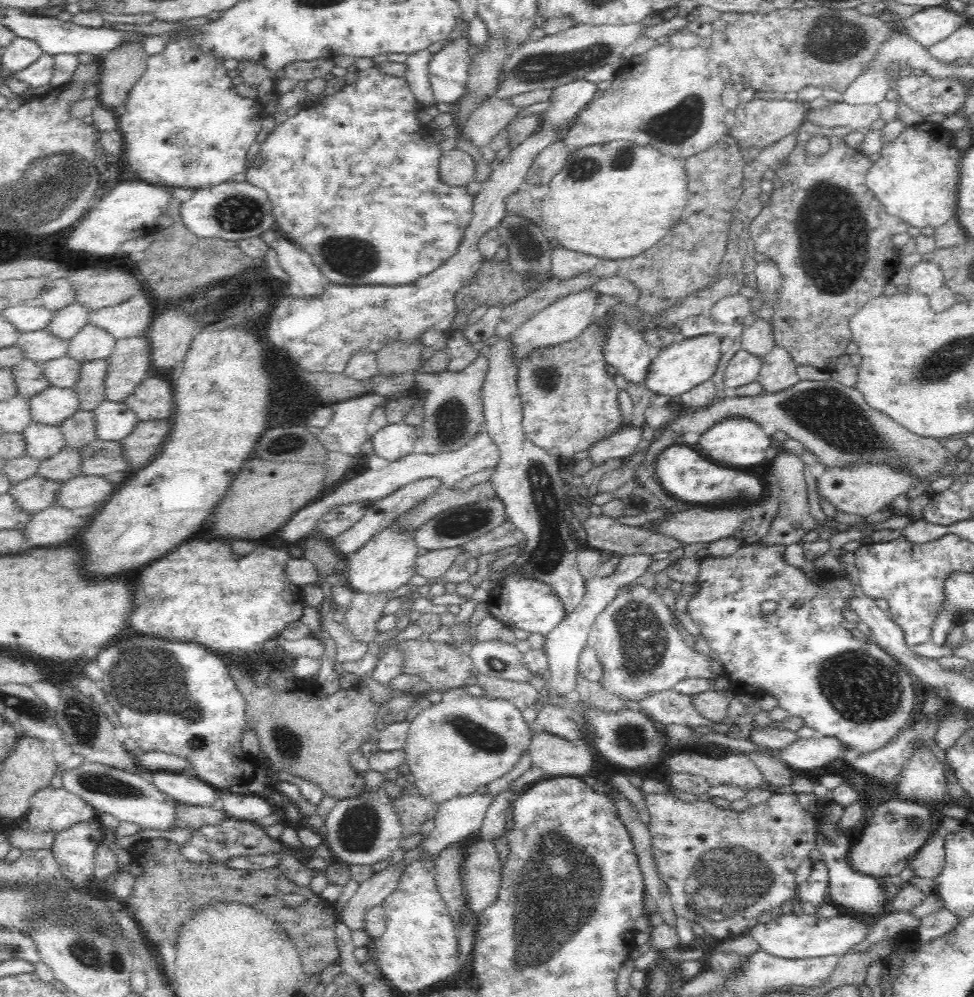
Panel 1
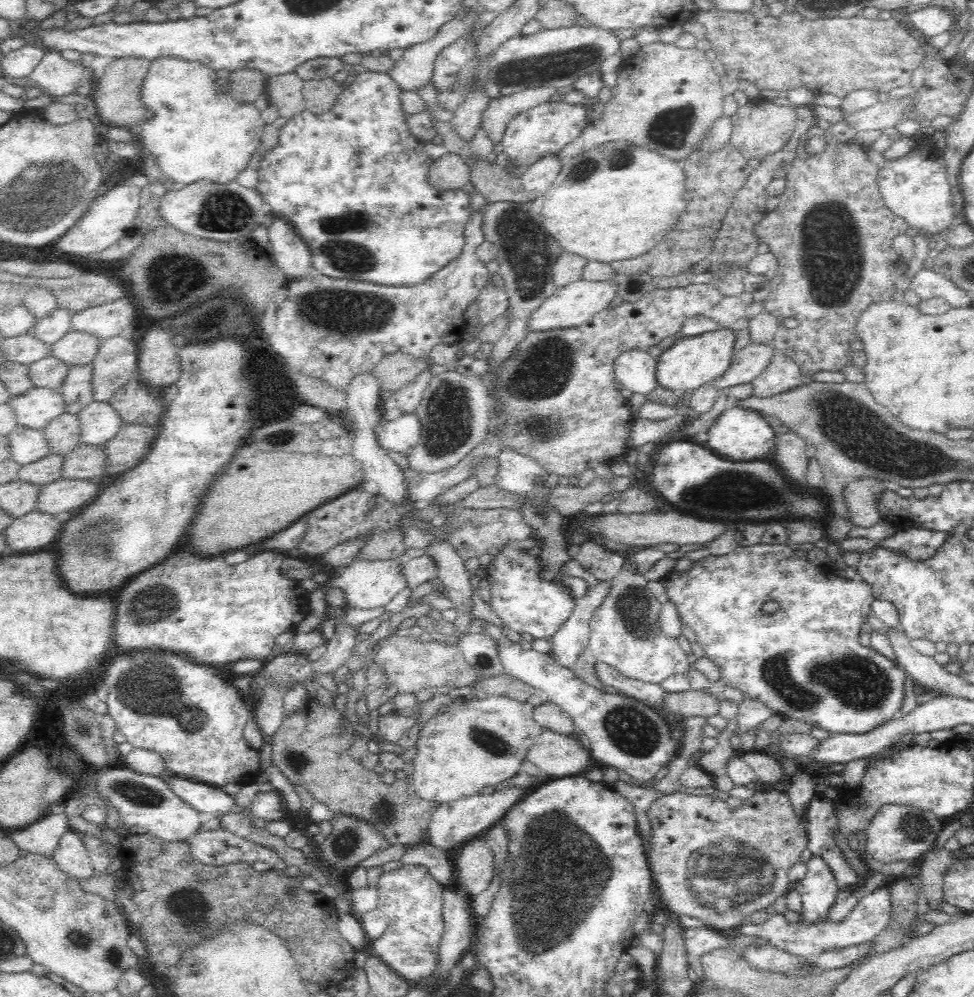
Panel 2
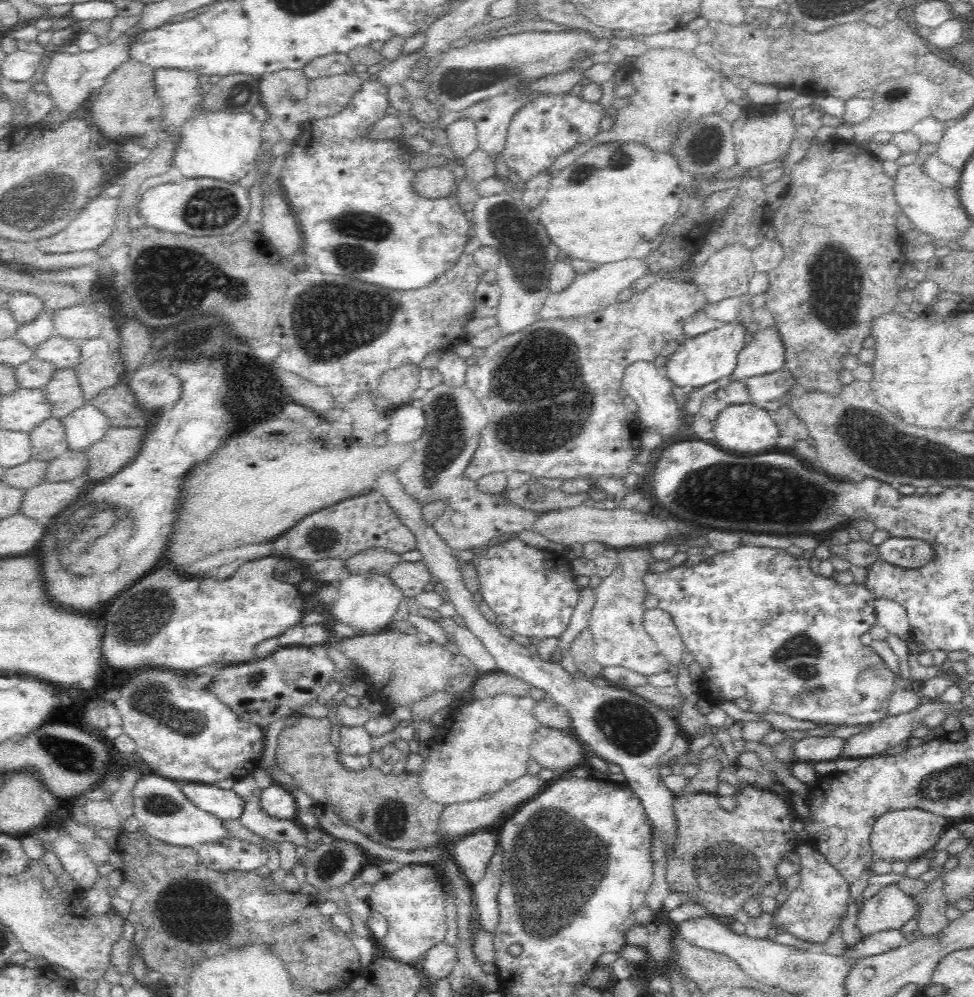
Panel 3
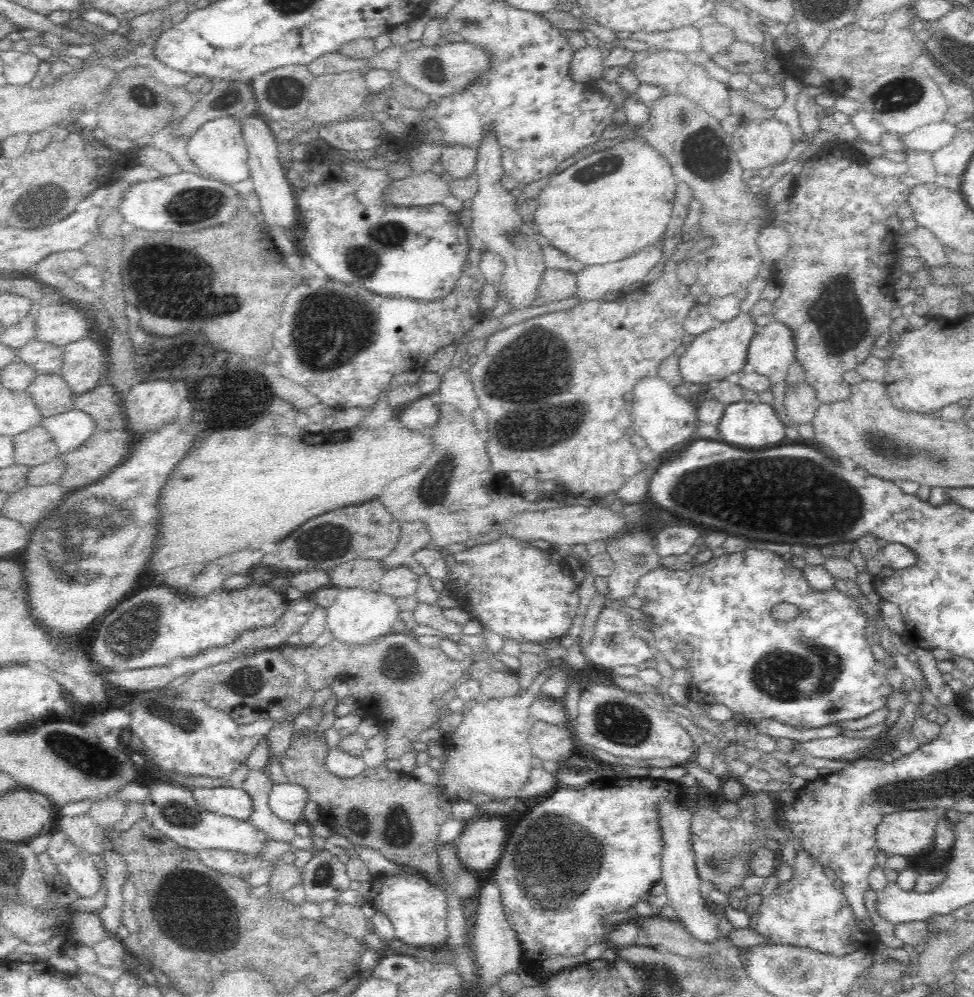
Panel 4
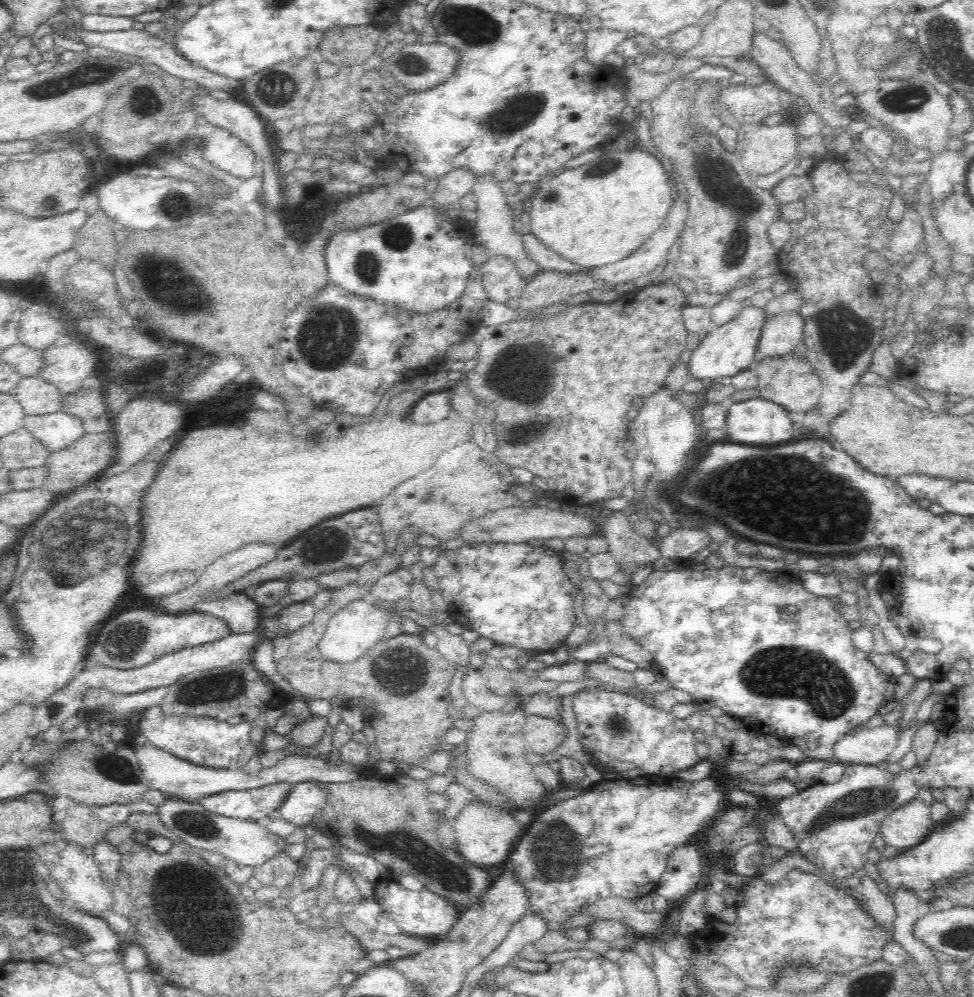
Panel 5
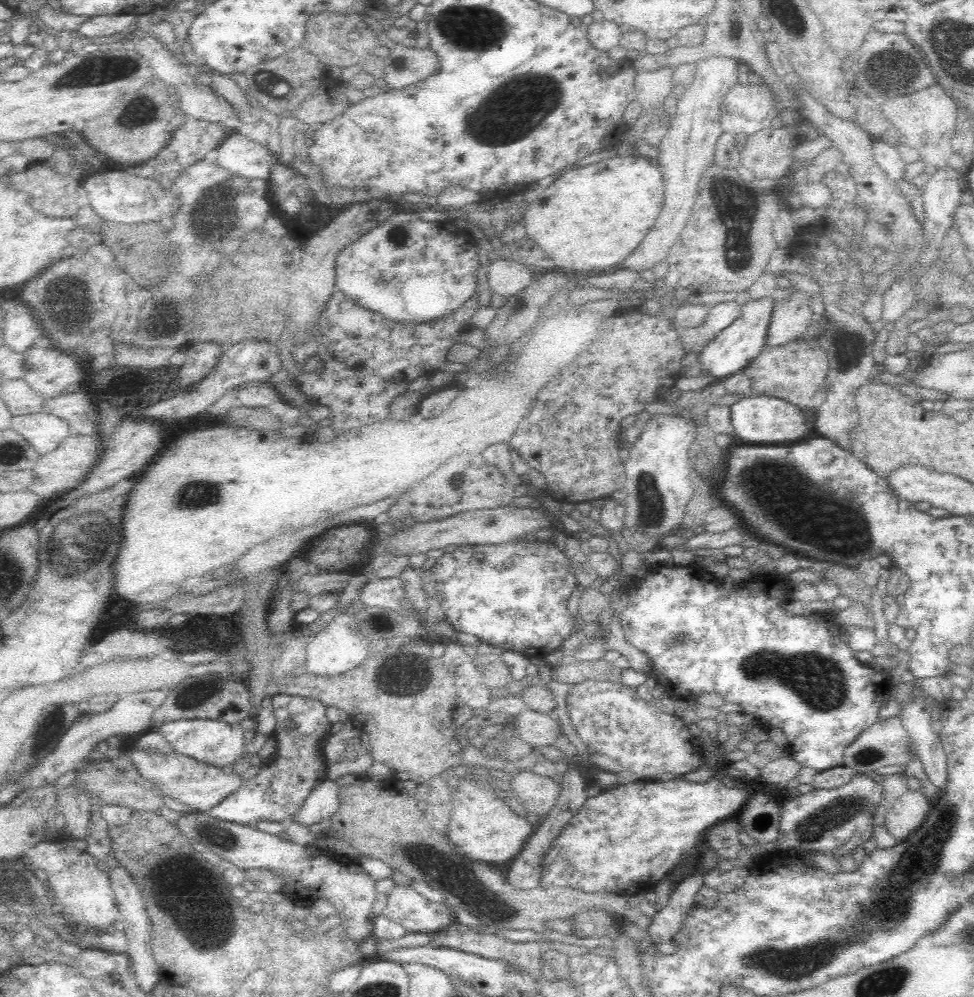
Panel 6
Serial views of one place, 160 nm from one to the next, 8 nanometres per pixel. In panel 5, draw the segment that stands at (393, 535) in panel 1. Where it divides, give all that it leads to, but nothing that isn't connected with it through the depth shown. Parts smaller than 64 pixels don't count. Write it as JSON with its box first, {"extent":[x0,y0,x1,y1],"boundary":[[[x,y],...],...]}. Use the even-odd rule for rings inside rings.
{"extent":[318,599,389,663],"boundary":[[[358,599],[339,610],[330,620],[318,648],[322,661],[351,663],[362,658],[377,642],[384,640],[389,626],[388,612],[370,599]]]}

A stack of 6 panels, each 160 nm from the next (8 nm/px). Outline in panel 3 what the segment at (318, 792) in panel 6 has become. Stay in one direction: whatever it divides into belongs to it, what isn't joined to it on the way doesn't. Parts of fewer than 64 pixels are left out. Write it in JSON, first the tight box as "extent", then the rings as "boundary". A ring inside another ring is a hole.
{"extent":[262,783,297,821],"boundary":[[[272,783],[262,791],[262,809],[273,820],[290,821],[297,817],[297,803],[291,792]]]}

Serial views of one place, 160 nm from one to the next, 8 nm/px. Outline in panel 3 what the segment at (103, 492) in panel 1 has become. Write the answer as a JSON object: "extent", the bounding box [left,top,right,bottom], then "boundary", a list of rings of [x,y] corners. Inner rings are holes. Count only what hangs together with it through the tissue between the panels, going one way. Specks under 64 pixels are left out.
{"extent":[18,481,81,520],"boundary":[[[44,481],[24,491],[18,513],[34,520],[52,518],[81,495],[81,483],[78,481]]]}

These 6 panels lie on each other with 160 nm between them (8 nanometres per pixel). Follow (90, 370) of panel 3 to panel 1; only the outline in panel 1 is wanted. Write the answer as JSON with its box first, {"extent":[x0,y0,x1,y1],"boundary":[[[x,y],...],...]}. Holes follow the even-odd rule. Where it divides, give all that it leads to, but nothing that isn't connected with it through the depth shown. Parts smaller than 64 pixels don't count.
{"extent":[104,335,153,403],"boundary":[[[144,335],[115,340],[113,352],[104,360],[107,361],[106,378],[104,378],[105,400],[111,402],[122,403],[144,378],[153,374],[150,345]]]}

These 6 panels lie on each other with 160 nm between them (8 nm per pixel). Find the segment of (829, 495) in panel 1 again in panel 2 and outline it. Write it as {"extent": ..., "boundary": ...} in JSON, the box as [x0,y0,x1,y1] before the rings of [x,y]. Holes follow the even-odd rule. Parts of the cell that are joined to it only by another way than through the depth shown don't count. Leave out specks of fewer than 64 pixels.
{"extent":[842,478,883,528],"boundary":[[[876,478],[858,479],[843,488],[842,495],[854,527],[872,528],[880,522],[876,496],[883,489],[882,483]]]}

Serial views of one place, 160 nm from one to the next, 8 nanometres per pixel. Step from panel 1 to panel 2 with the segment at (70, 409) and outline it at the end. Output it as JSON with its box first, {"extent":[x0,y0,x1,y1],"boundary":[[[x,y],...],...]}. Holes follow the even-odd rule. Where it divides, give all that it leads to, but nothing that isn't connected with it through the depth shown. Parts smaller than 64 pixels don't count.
{"extent":[8,387,65,430],"boundary":[[[34,387],[28,390],[28,393],[22,394],[21,396],[11,398],[8,402],[12,411],[14,411],[14,417],[16,417],[16,426],[30,430],[42,430],[50,420],[60,416],[64,413],[65,403],[63,402],[62,396],[57,390],[44,389]]]}

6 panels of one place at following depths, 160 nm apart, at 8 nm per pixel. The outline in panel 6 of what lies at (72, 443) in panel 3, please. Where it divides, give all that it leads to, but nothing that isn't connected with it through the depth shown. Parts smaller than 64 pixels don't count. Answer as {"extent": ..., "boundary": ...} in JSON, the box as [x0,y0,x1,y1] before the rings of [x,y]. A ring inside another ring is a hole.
{"extent":[10,414,68,454],"boundary":[[[26,414],[14,416],[10,428],[30,442],[30,446],[40,454],[56,450],[56,446],[68,436],[68,424],[52,414]]]}

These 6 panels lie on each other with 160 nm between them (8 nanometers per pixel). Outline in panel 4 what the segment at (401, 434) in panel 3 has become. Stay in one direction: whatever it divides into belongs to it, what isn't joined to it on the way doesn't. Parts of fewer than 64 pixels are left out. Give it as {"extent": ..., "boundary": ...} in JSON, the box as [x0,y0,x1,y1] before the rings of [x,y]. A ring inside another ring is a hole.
{"extent":[397,395,440,430],"boundary":[[[436,395],[424,396],[422,399],[410,403],[410,406],[397,412],[397,420],[410,430],[424,430],[439,419],[440,403]]]}

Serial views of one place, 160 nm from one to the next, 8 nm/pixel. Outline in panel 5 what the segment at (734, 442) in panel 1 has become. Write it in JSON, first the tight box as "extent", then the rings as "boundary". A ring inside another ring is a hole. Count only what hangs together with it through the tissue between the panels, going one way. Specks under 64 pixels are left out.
{"extent":[727,398,796,446],"boundary":[[[750,398],[745,402],[728,404],[727,412],[727,434],[732,442],[748,444],[748,446],[782,446],[788,442],[782,442],[786,438],[792,438],[796,434],[794,423],[790,418],[790,413],[784,407],[760,398]]]}

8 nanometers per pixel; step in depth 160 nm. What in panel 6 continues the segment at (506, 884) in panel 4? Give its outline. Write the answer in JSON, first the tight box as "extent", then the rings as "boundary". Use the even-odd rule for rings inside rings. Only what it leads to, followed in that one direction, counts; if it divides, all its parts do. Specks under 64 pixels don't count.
{"extent":[542,776,755,896],"boundary":[[[712,776],[703,783],[682,778],[643,779],[636,784],[607,788],[602,794],[588,798],[582,810],[564,828],[554,848],[545,854],[542,886],[570,886],[586,892],[607,892],[632,896],[651,892],[670,870],[696,849],[712,826],[738,818],[742,808],[752,798],[755,788],[748,781],[735,787],[722,783],[722,777]]]}

